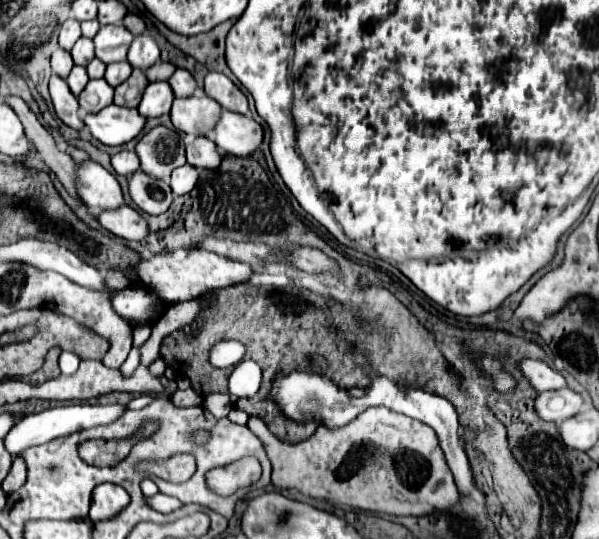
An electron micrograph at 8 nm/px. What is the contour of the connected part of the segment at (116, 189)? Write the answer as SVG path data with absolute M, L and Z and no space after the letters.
M92 160L76 166L76 192L92 210L112 210L124 204L118 180Z

